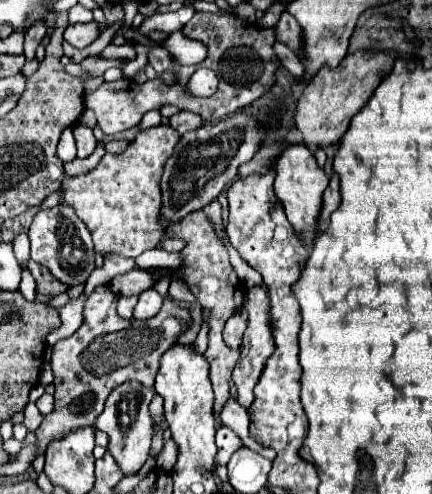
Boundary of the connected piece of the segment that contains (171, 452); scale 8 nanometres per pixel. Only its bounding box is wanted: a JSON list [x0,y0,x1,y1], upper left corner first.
[156,439,178,472]

